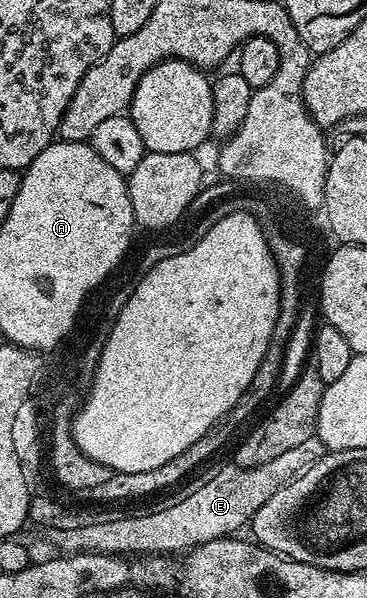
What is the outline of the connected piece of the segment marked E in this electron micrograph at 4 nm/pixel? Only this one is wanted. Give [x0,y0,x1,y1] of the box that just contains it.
[51,438,325,557]

